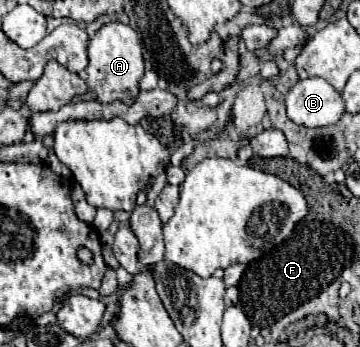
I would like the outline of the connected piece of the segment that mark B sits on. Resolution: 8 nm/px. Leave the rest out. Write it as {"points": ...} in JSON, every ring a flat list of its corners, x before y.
{"points":[[320,77,298,81,286,95,288,117,304,127,328,127,344,113,342,95]]}

